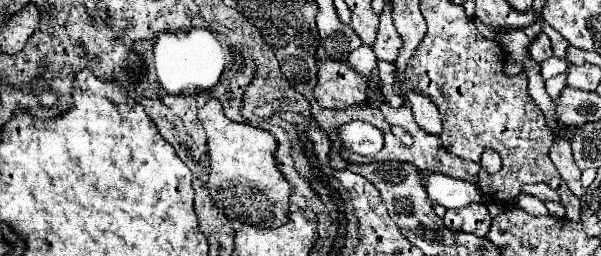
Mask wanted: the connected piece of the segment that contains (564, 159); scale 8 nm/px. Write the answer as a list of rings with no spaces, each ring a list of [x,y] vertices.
[[[555,138],[554,142],[556,143],[553,143],[549,150],[549,157],[552,163],[560,171],[560,175],[566,181],[568,189],[576,197],[582,197],[584,189],[582,189],[582,181],[580,181],[580,171],[578,171],[573,159],[570,140],[568,138]]]

